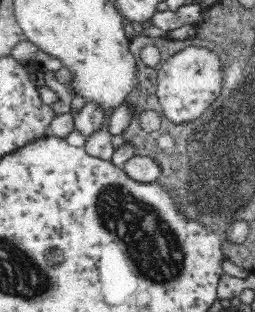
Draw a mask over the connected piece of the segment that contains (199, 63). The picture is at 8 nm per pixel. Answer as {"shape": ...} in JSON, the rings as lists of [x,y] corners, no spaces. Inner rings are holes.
{"shape":[[[184,47],[173,57],[163,60],[158,68],[158,89],[162,109],[176,125],[193,124],[219,99],[224,85],[224,65],[219,54],[205,47]]]}

